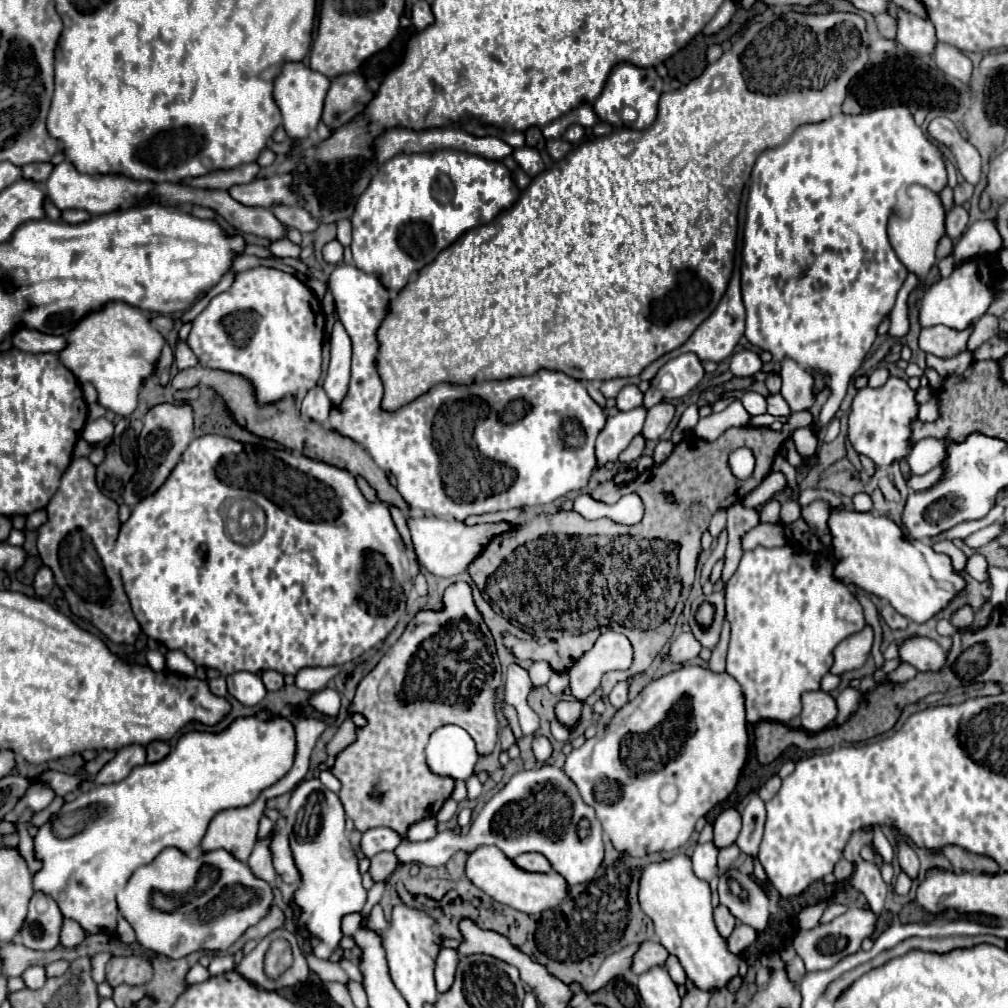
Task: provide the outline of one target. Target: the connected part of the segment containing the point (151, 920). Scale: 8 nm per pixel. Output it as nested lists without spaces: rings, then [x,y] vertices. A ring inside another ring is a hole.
[[[167,847],[155,861],[141,865],[117,893],[119,915],[133,927],[141,947],[169,957],[183,959],[195,951],[227,951],[249,927],[269,915],[273,905],[273,885],[257,877],[251,867],[235,859],[225,849],[209,851],[197,859],[181,849]],[[203,865],[219,869],[219,881],[205,891],[197,889],[199,869]],[[237,885],[245,887],[243,901],[237,899]],[[207,905],[207,911],[199,911]]]

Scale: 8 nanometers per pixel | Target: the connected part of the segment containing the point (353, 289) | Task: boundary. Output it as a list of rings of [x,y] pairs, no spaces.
[[[339,265],[329,279],[329,287],[331,293],[335,297],[337,309],[339,309],[339,317],[341,323],[345,325],[351,341],[353,341],[353,363],[351,363],[351,383],[349,383],[349,393],[345,397],[345,401],[339,407],[331,409],[329,415],[329,425],[351,437],[353,441],[357,441],[359,445],[363,445],[363,449],[369,451],[369,455],[375,459],[375,463],[383,469],[383,471],[391,471],[397,477],[397,491],[401,493],[401,497],[407,501],[409,509],[419,509],[425,515],[435,515],[435,517],[451,517],[455,521],[465,521],[469,515],[483,515],[483,513],[495,513],[495,511],[507,511],[507,509],[521,509],[521,507],[529,507],[529,505],[545,505],[551,503],[571,491],[579,491],[585,489],[593,469],[595,469],[595,437],[597,433],[603,429],[607,415],[603,413],[603,409],[589,397],[587,389],[583,387],[581,381],[575,381],[571,377],[567,377],[565,373],[557,373],[557,371],[537,371],[531,377],[513,377],[513,379],[505,379],[505,381],[483,381],[483,383],[473,383],[473,385],[435,385],[429,393],[425,393],[423,397],[415,399],[413,403],[401,407],[397,413],[389,415],[381,411],[381,397],[383,397],[383,383],[377,375],[375,369],[375,353],[377,353],[377,341],[375,341],[375,329],[381,325],[385,313],[387,313],[387,305],[389,305],[389,293],[387,289],[379,283],[379,279],[375,275],[367,275],[363,271],[359,271],[353,265]]]

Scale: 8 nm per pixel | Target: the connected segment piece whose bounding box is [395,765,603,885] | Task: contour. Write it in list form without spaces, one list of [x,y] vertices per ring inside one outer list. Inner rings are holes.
[[[541,765],[515,773],[509,783],[485,803],[481,813],[471,823],[467,835],[443,831],[437,833],[431,841],[403,841],[403,845],[395,849],[395,855],[401,863],[423,863],[437,867],[447,863],[455,851],[473,851],[479,845],[497,845],[511,859],[527,851],[537,851],[549,859],[551,867],[569,885],[577,885],[595,877],[603,863],[601,835],[603,829],[595,809],[591,809],[581,799],[577,785],[569,779],[565,769],[555,765]]]

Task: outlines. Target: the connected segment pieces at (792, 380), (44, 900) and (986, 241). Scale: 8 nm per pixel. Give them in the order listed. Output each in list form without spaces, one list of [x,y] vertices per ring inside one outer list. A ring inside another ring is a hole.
[[[787,357],[787,359],[781,361],[779,375],[783,379],[781,395],[789,403],[791,413],[811,409],[813,403],[815,403],[815,393],[813,393],[815,381],[813,381],[811,373],[805,371],[803,367],[799,367],[793,359]]]
[[[35,891],[29,901],[29,915],[19,931],[19,941],[29,949],[55,949],[63,913],[55,899],[43,891]]]
[[[975,221],[959,239],[955,251],[939,261],[941,277],[949,277],[953,263],[973,257],[989,257],[1003,249],[1003,239],[997,231],[995,221]]]

